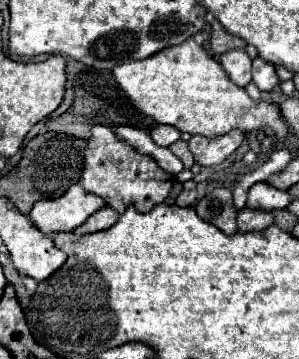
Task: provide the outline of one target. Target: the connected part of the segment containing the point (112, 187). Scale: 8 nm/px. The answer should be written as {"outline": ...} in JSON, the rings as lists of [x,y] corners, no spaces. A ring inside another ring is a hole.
{"outline":[[[94,125],[92,137],[86,147],[86,155],[84,155],[80,185],[88,193],[96,193],[98,197],[102,197],[104,203],[118,213],[124,213],[128,205],[132,205],[140,213],[148,213],[168,197],[172,189],[172,175],[162,171],[150,155],[138,153],[136,149],[126,145],[122,139],[118,139],[110,131],[110,127]]]}

